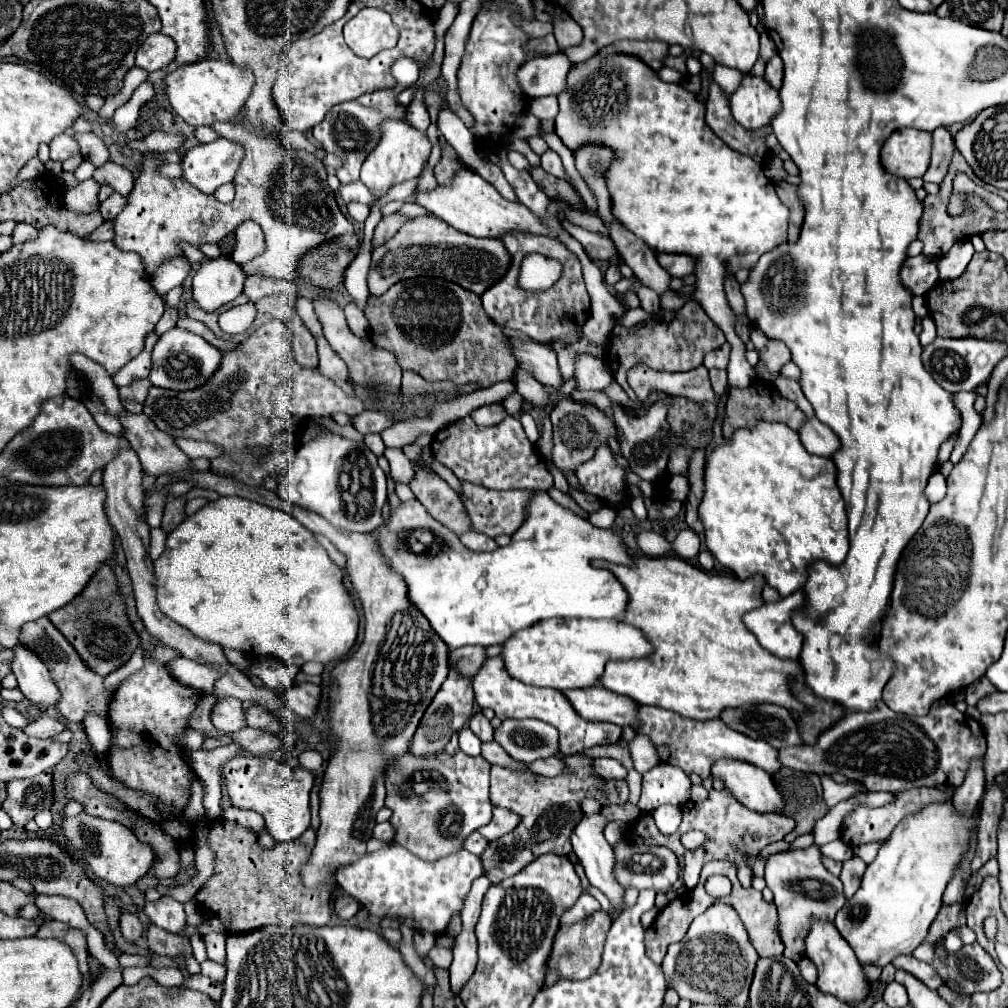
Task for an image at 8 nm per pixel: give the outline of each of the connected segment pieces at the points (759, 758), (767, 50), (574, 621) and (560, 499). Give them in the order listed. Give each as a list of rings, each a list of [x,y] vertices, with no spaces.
[[[637,706],[637,722],[633,726],[635,734],[645,734],[657,748],[659,760],[679,766],[685,772],[697,772],[701,778],[711,774],[711,766],[719,758],[737,758],[749,764],[755,764],[767,772],[777,772],[781,764],[777,762],[777,750],[765,744],[765,740],[753,740],[741,732],[735,732],[725,726],[721,718],[695,722],[689,718],[683,718],[675,712],[653,708],[653,706]]]
[[[763,32],[761,34],[761,58],[765,58],[765,60],[769,60],[771,56],[775,56],[777,54],[777,50],[775,50],[775,44],[773,44],[773,40]]]
[[[557,618],[543,620],[521,632],[515,632],[501,646],[501,656],[507,672],[533,686],[555,690],[589,688],[595,686],[603,674],[605,662],[625,658],[645,658],[653,652],[645,636],[631,624],[617,620],[583,620],[583,618]]]
[[[555,486],[553,488],[549,488],[547,490],[547,494],[557,502],[557,504],[561,504],[561,506],[565,506],[565,508],[569,508],[569,510],[573,510],[575,514],[579,514],[579,516],[583,516],[583,518],[587,518],[587,512],[585,510],[581,510],[577,504],[575,504],[575,500],[569,496],[569,494],[565,494],[565,492],[561,492],[561,490],[557,490]]]

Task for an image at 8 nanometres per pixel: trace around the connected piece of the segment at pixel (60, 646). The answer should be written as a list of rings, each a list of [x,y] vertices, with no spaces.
[[[39,618],[29,624],[23,624],[21,634],[19,634],[21,644],[33,648],[33,652],[39,652],[41,660],[45,660],[49,674],[53,682],[57,684],[61,692],[61,700],[55,704],[55,710],[67,718],[69,722],[81,722],[85,712],[97,710],[103,716],[107,716],[107,706],[111,702],[111,694],[107,690],[101,690],[101,676],[97,676],[83,660],[77,656],[77,650],[71,648],[71,644],[65,640],[65,636],[49,622],[49,618]]]

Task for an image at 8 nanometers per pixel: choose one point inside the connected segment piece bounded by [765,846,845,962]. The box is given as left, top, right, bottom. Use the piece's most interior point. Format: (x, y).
(803, 888)

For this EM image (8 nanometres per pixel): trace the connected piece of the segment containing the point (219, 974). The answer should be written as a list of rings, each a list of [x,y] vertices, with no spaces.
[[[203,962],[201,964],[201,974],[205,974],[205,976],[209,976],[209,978],[213,978],[215,982],[223,982],[225,980],[225,966],[223,964],[219,964],[219,962]]]

